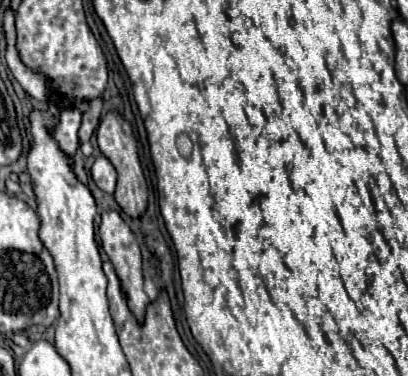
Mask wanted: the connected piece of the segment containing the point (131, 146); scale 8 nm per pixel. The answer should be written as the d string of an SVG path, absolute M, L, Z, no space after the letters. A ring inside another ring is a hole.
M115 110L107 112L107 116L101 120L99 128L97 128L97 144L101 154L115 166L117 170L117 190L115 190L115 202L121 206L121 210L131 216L131 218L139 218L145 210L147 210L147 182L139 164L139 156L137 156L137 142L133 138L133 130L131 124L117 114Z

